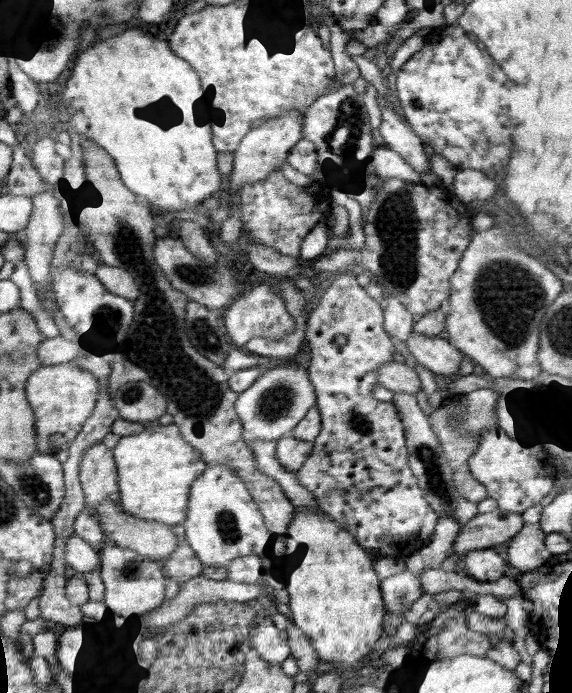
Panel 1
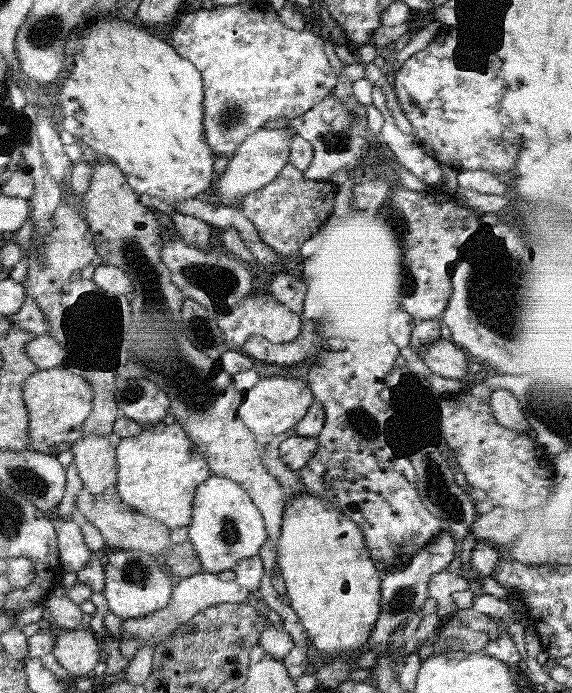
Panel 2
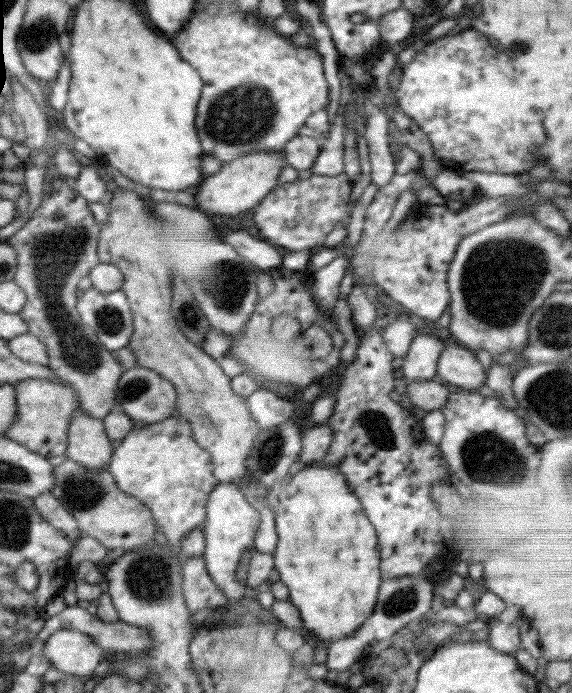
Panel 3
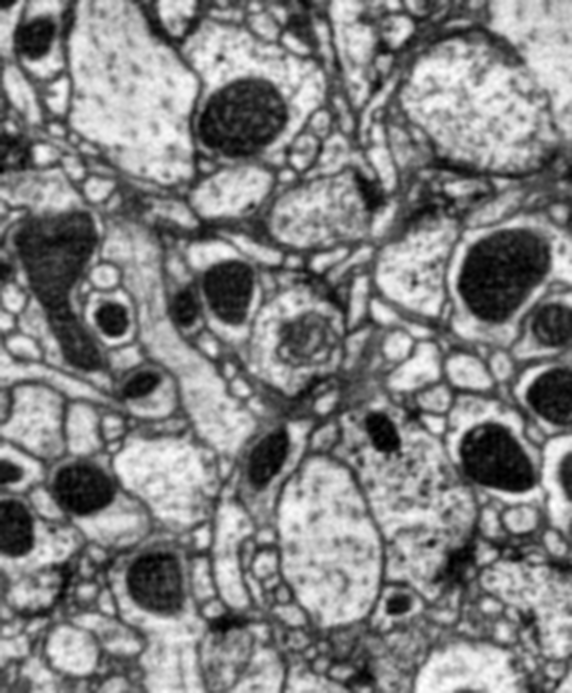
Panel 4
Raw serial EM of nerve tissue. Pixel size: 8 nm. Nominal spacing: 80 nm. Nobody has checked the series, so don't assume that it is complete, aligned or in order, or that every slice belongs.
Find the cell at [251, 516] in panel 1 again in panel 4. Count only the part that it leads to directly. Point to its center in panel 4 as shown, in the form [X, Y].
[233, 524]

